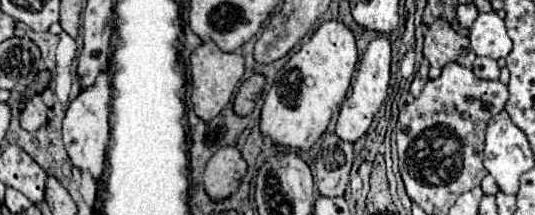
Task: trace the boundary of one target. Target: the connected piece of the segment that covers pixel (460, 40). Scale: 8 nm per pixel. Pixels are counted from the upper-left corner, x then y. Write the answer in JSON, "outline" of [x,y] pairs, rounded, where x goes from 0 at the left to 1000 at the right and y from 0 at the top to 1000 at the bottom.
{"outline":[[[819,84],[796,149],[793,270],[804,288],[804,363],[819,363],[834,288],[856,288],[882,316],[890,251],[882,242],[871,167],[856,158],[837,93]]]}

